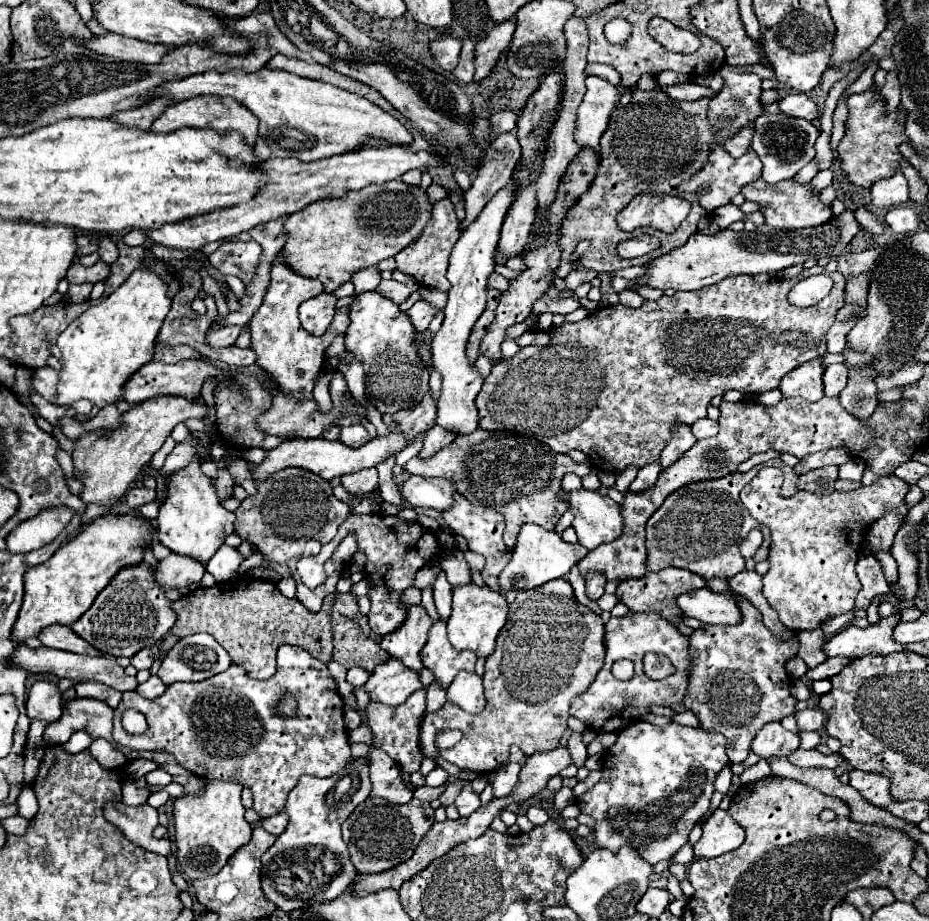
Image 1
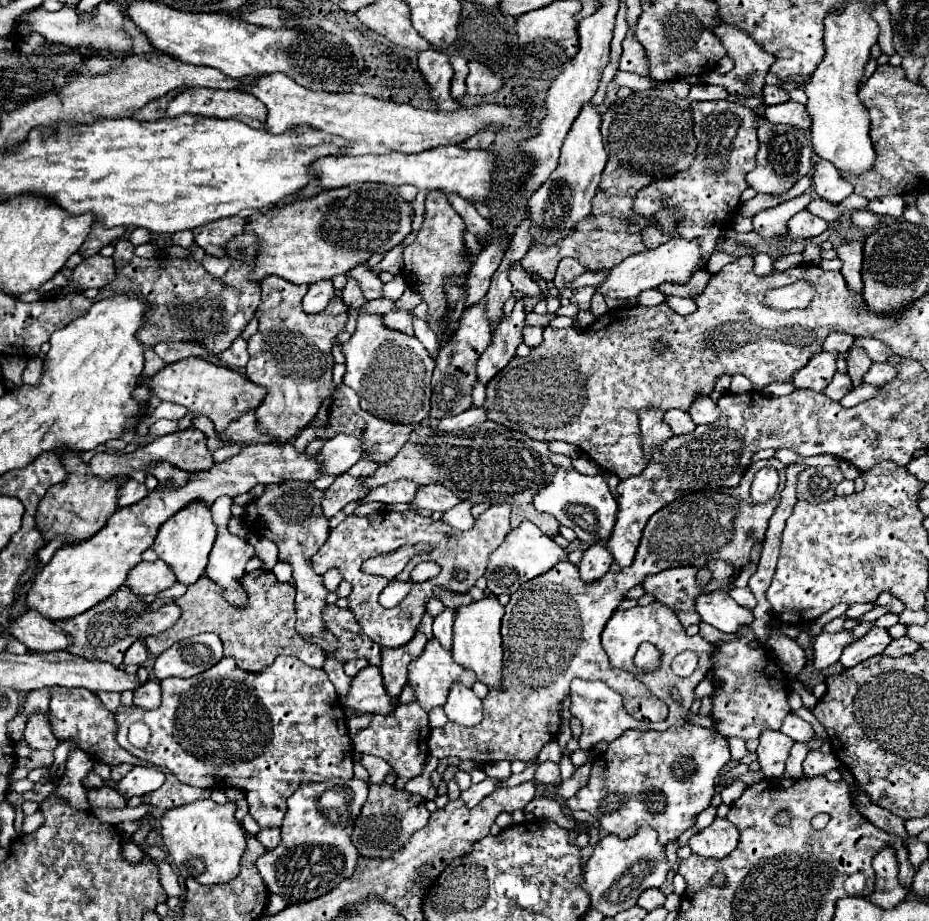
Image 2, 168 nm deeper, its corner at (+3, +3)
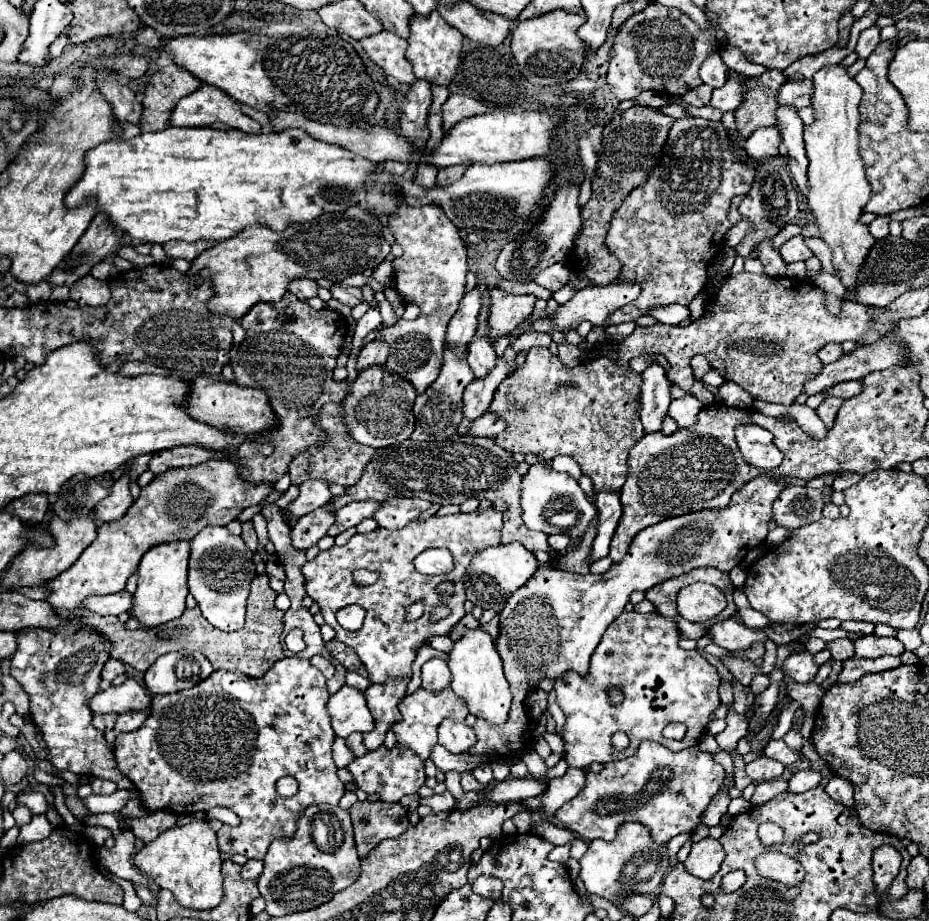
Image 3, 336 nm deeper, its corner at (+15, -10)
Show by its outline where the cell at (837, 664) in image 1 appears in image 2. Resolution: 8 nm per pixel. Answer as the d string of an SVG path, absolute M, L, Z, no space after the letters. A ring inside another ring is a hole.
M872 627L862 639L854 641L852 645L848 645L840 657L840 663L844 667L854 667L874 655L880 655L888 645L892 643L892 637L888 633L888 629L880 629L880 627Z

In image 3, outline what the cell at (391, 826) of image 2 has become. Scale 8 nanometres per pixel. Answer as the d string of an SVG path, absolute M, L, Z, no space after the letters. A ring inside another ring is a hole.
M356 802L350 808L358 856L364 858L386 838L398 838L410 826L408 810L390 802Z

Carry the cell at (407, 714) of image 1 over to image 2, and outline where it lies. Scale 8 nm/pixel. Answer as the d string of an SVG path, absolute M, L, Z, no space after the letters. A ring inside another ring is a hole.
M412 701L410 705L398 705L394 713L390 713L388 717L374 715L372 725L352 737L352 745L354 745L354 751L358 753L384 759L396 771L398 775L396 787L402 789L410 779L422 773L422 767L428 759L428 733L430 733L428 715L420 709L420 705L416 705L416 701Z

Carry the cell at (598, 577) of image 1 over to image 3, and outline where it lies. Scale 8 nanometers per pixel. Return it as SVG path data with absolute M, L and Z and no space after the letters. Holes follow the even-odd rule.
M598 492L594 498L594 504L598 508L598 526L596 526L596 538L594 538L592 550L590 550L590 562L596 562L596 560L608 556L612 534L622 516L620 496L616 492L614 494Z

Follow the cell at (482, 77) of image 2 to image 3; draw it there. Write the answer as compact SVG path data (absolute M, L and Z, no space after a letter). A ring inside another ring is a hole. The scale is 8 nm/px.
M450 94L450 98L442 106L442 116L444 116L444 130L450 130L456 122L468 116L484 114L488 106L482 100L470 98L466 94Z

